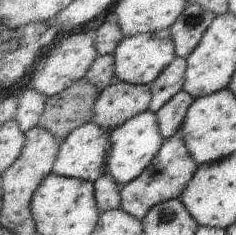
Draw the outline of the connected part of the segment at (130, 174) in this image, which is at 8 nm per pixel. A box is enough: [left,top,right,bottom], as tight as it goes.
[107,110,166,186]

